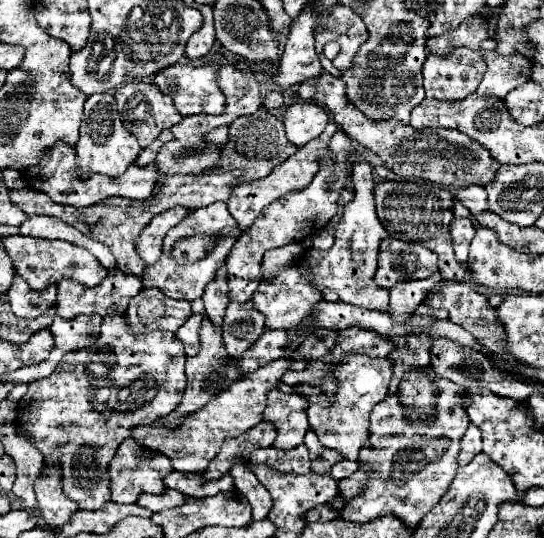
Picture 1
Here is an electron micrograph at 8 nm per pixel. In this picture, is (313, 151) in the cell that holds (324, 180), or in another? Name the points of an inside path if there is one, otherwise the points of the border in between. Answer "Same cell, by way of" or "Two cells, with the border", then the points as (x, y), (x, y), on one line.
Two cells, with the border (287, 194), (303, 190), (310, 185), (314, 176), (318, 173), (320, 160), (328, 157), (326, 149), (330, 138), (334, 136), (334, 132), (340, 129)

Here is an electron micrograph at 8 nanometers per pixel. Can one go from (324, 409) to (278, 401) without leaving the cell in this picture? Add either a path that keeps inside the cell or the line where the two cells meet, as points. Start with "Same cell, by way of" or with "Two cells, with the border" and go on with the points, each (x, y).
Two cells, with the border (295, 393), (300, 393), (308, 399), (309, 408), (307, 416), (311, 426), (310, 429)

